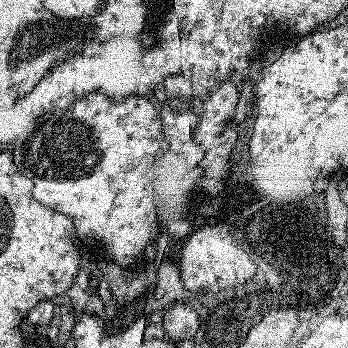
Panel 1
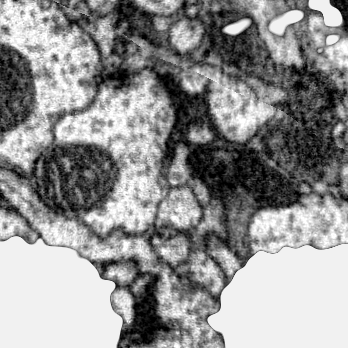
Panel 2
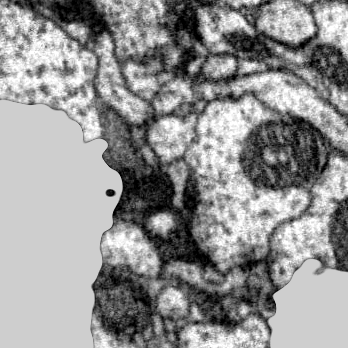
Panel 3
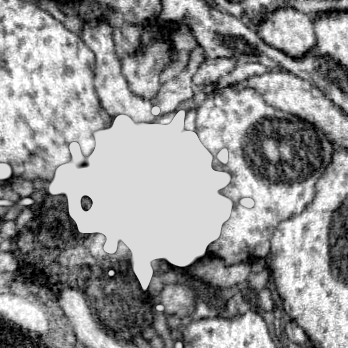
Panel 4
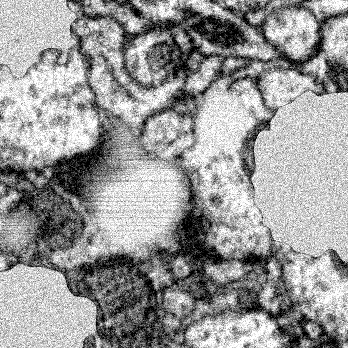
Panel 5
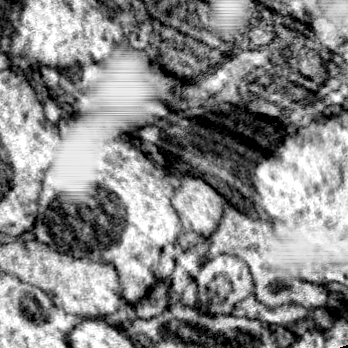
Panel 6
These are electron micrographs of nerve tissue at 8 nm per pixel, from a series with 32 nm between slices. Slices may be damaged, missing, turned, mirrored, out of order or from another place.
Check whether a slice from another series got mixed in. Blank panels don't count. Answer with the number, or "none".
none

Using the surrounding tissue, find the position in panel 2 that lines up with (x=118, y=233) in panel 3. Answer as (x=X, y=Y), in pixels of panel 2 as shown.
(x=243, y=128)

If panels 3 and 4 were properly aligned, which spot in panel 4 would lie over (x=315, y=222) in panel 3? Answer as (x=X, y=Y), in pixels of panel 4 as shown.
(x=315, y=219)

